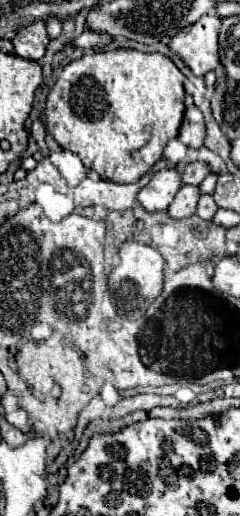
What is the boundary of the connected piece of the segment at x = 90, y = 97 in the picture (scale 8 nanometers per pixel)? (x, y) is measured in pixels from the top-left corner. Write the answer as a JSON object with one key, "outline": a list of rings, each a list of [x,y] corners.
{"outline":[[[112,49],[84,55],[68,63],[46,101],[46,131],[54,135],[62,149],[76,153],[86,169],[114,183],[134,183],[146,175],[162,157],[162,149],[178,135],[184,117],[184,75],[162,53],[144,53],[138,49]]]}

